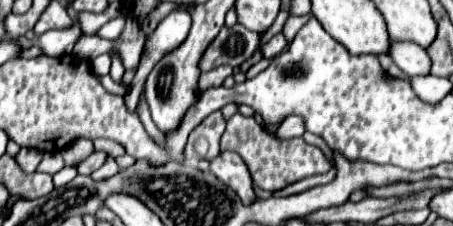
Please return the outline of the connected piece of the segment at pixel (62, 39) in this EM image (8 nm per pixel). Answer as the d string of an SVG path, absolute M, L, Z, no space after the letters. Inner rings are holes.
M74 20L70 28L62 28L62 30L52 30L52 32L46 32L38 38L38 44L40 48L44 50L44 54L48 56L54 56L54 58L60 58L64 54L72 54L72 48L76 44L76 40L82 36L82 28L80 28L80 22Z

